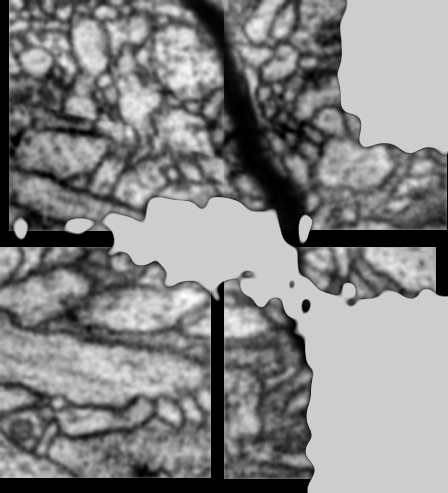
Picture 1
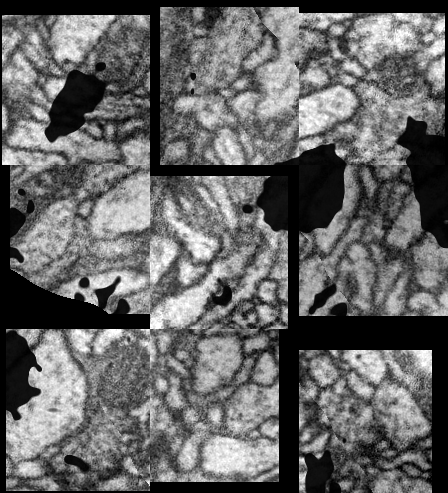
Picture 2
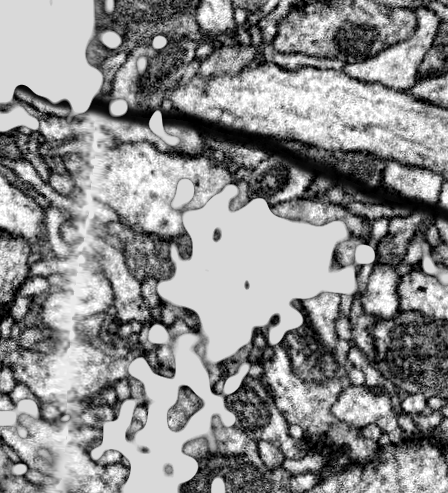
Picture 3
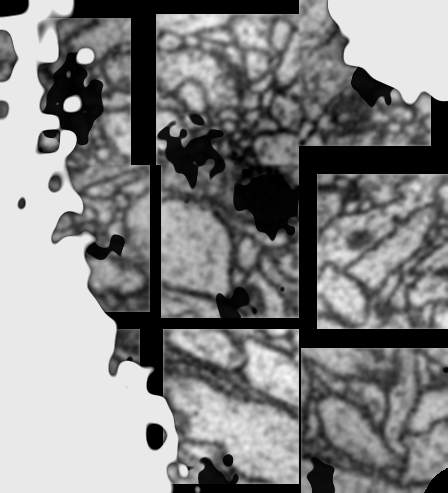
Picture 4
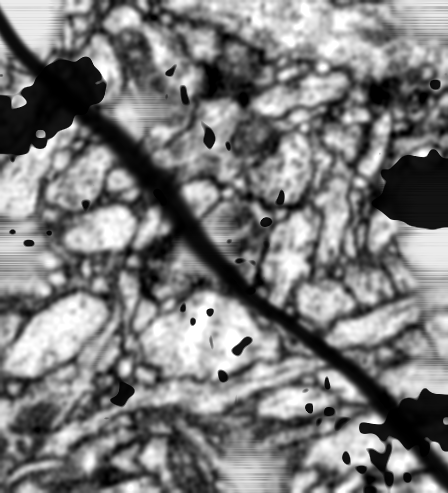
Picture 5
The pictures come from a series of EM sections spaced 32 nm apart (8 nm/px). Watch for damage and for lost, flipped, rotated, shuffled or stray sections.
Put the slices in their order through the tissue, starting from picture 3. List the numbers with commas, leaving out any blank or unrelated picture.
3, 4, 2, 5, 1

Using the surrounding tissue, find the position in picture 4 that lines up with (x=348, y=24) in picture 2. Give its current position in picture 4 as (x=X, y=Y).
(x=367, y=207)

